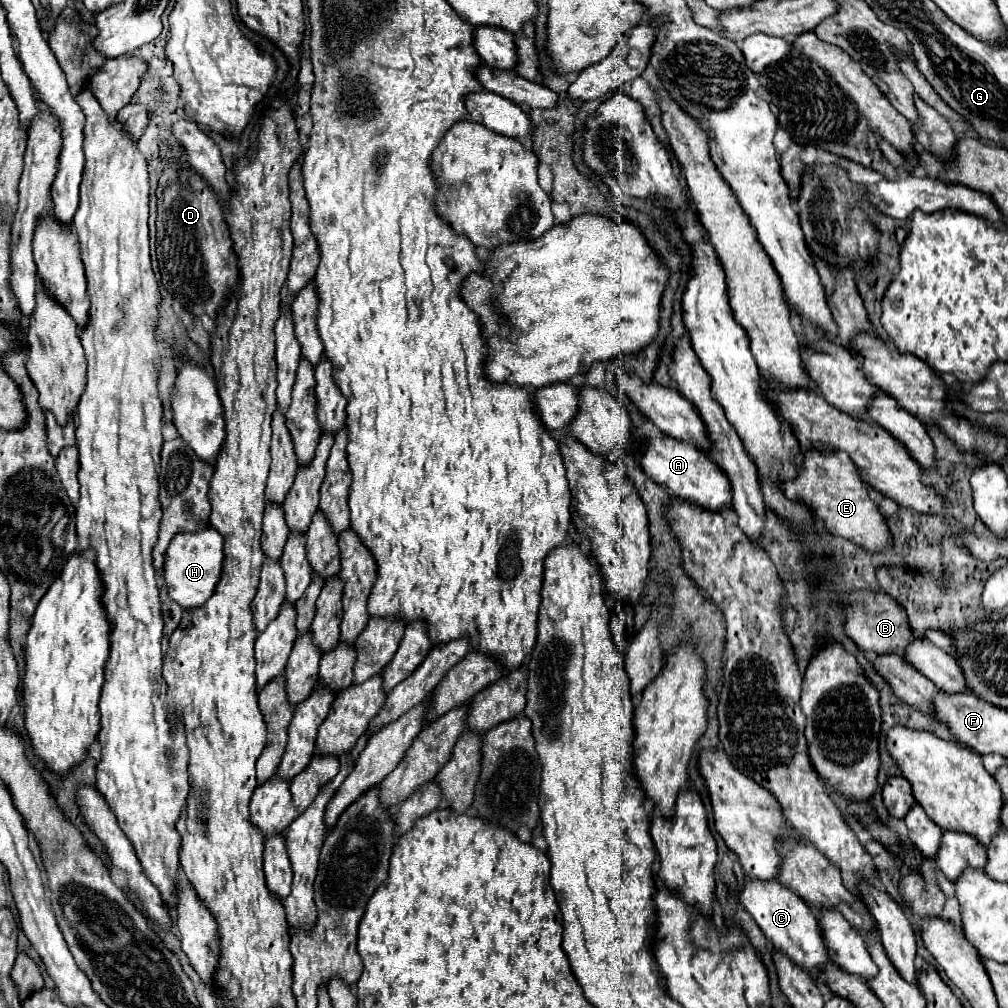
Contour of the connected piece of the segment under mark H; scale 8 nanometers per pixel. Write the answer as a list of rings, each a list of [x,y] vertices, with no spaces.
[[[204,528],[200,532],[178,532],[166,550],[164,558],[164,580],[168,586],[168,596],[182,608],[202,606],[216,588],[220,580],[224,562],[224,538],[214,528]]]

